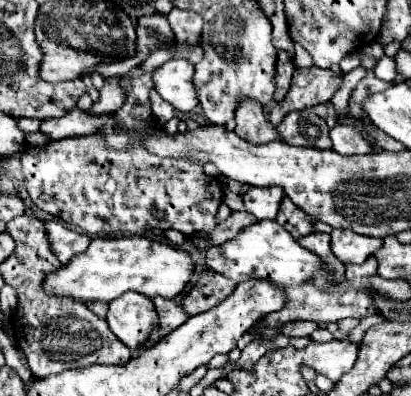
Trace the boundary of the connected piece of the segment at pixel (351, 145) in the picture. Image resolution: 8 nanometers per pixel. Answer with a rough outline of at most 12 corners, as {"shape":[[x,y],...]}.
{"shape":[[337,124],[329,138],[343,156],[369,154],[373,148],[351,126]]}

